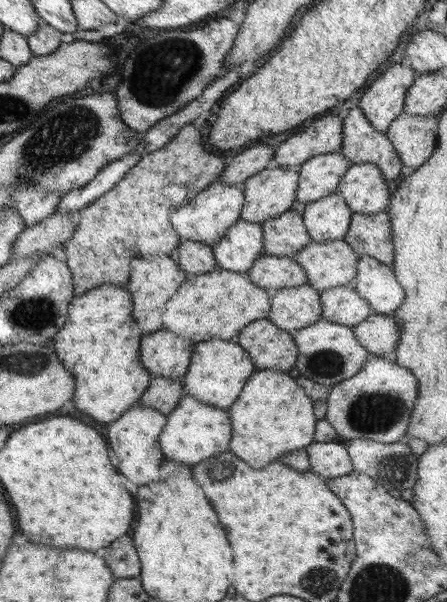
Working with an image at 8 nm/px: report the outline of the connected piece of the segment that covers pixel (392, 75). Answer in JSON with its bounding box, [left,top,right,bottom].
[358,63,416,133]

